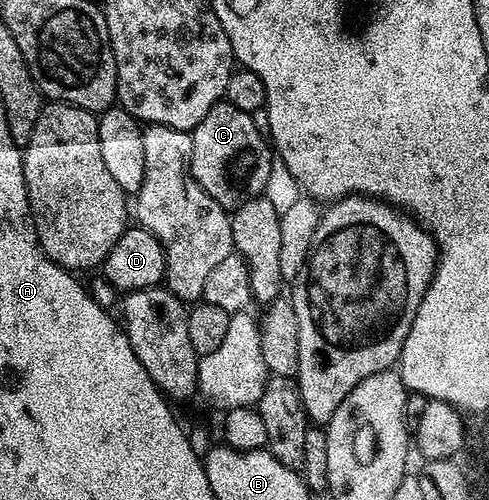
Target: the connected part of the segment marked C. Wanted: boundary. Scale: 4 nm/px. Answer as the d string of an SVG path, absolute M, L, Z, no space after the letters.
M223 99L210 108L208 115L204 115L190 133L190 174L202 190L227 211L237 209L251 197L265 194L268 175L276 163L271 142L264 136L260 125L258 130L254 120L251 114L240 111L240 107L232 107Z

